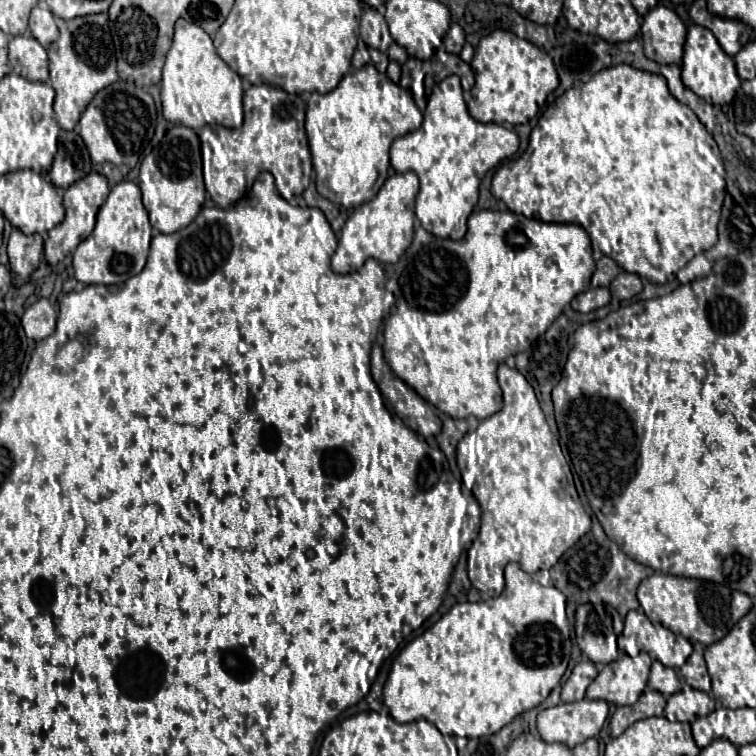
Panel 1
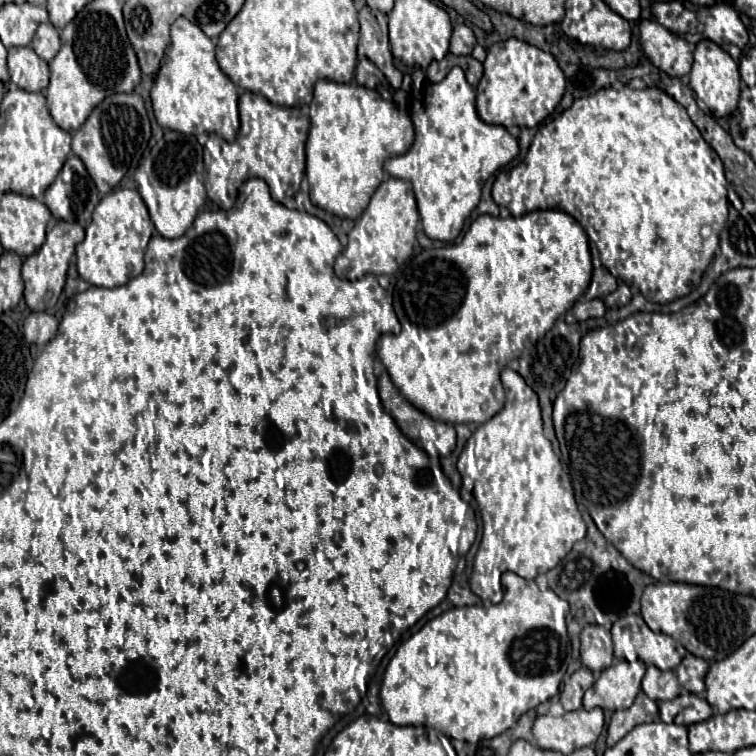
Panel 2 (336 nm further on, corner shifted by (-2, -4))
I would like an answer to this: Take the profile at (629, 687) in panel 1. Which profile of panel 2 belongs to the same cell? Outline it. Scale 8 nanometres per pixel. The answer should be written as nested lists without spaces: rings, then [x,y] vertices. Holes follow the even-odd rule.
[[[640,659],[636,663],[618,661],[610,665],[600,673],[598,681],[584,693],[584,709],[628,709],[640,691],[640,681],[644,673],[646,665]]]

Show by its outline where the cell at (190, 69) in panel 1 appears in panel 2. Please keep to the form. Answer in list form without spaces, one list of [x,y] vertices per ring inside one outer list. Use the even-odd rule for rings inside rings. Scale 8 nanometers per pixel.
[[[180,17],[172,25],[172,41],[156,73],[152,85],[152,107],[160,127],[180,133],[216,133],[226,141],[234,141],[240,129],[238,91],[236,85],[220,71],[215,45],[202,29]]]

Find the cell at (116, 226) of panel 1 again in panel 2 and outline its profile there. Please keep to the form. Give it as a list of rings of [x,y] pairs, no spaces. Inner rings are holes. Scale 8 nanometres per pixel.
[[[114,189],[92,213],[84,241],[76,245],[76,265],[84,281],[96,287],[118,287],[140,275],[144,269],[144,251],[154,233],[148,209],[136,189]]]

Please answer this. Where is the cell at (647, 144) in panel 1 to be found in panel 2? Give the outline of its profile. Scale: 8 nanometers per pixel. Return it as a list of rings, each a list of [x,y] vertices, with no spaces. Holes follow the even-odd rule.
[[[628,85],[620,87],[620,89],[600,89],[588,97],[580,97],[572,103],[572,107],[568,107],[562,115],[558,115],[552,123],[546,123],[534,137],[530,151],[526,155],[526,159],[514,167],[508,173],[500,173],[494,181],[492,187],[492,197],[498,205],[506,207],[514,217],[520,217],[524,213],[536,211],[536,209],[558,209],[558,211],[566,211],[568,215],[572,215],[588,233],[590,237],[590,252],[594,257],[600,259],[603,267],[606,267],[616,279],[622,279],[628,285],[636,285],[640,289],[640,293],[652,301],[652,303],[670,303],[678,297],[688,295],[694,287],[698,287],[702,273],[706,271],[706,267],[710,265],[716,247],[718,247],[718,235],[726,223],[728,217],[728,181],[724,177],[724,169],[722,169],[722,161],[720,157],[714,153],[714,149],[702,139],[700,131],[696,129],[696,125],[690,121],[686,109],[682,105],[678,105],[668,93],[664,93],[658,87],[646,87],[646,89],[632,89]]]

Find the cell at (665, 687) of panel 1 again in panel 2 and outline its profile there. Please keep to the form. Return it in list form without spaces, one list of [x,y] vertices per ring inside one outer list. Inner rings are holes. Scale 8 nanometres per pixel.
[[[650,665],[646,669],[644,679],[642,679],[642,691],[650,699],[662,703],[662,701],[678,697],[680,683],[678,683],[678,677],[676,677],[674,671],[662,671],[662,669]]]

